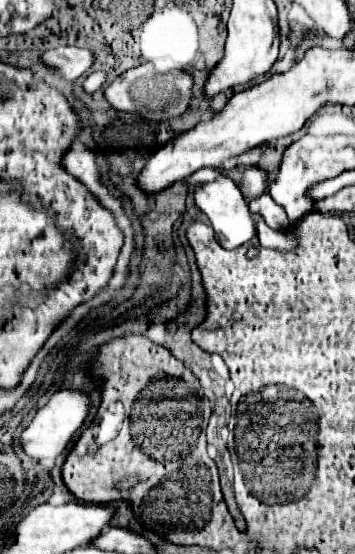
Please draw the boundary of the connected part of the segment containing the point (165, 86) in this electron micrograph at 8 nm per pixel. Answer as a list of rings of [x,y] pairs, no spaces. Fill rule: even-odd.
[[[143,64],[117,76],[117,80],[113,80],[105,88],[105,100],[111,104],[111,108],[119,112],[139,114],[141,118],[147,120],[167,120],[185,112],[185,106],[191,98],[191,86],[193,86],[193,78],[185,72],[161,74],[153,68],[153,64]]]

